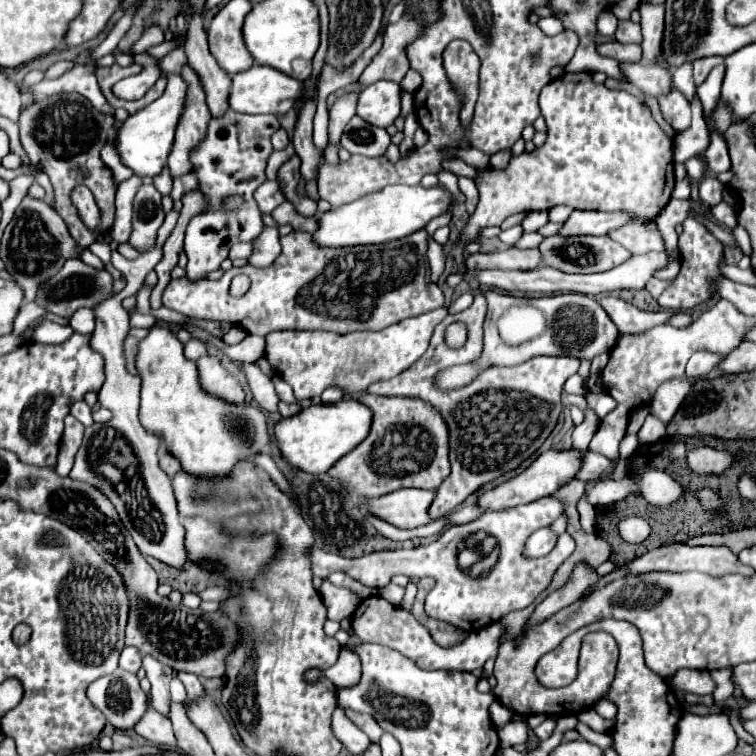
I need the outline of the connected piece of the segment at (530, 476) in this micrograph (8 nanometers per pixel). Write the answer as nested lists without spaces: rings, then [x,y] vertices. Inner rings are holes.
[[[565,449],[565,451],[545,451],[541,453],[521,475],[513,477],[507,483],[497,485],[495,489],[487,491],[481,499],[479,505],[487,507],[491,511],[497,509],[509,509],[509,507],[517,507],[517,505],[525,505],[543,497],[549,497],[551,493],[555,493],[559,487],[563,487],[565,483],[569,483],[571,479],[575,479],[575,475],[579,473],[581,465],[583,465],[583,457],[585,453],[579,449]]]

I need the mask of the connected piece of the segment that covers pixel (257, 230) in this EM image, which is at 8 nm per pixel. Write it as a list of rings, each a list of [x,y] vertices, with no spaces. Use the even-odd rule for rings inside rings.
[[[227,111],[221,119],[211,119],[207,139],[201,143],[193,159],[193,171],[199,177],[199,191],[207,195],[207,211],[191,219],[185,235],[185,253],[187,253],[187,279],[199,281],[207,273],[221,267],[229,257],[231,245],[239,241],[253,241],[263,231],[263,219],[257,211],[253,199],[255,189],[265,181],[267,157],[273,153],[271,135],[279,129],[275,115],[245,115],[237,111]]]

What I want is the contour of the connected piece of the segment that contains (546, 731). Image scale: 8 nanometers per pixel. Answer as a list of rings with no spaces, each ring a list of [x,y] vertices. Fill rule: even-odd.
[[[547,717],[539,727],[533,729],[533,733],[535,733],[539,739],[547,739],[547,737],[551,737],[553,729],[555,729],[555,721],[553,721],[551,717]]]

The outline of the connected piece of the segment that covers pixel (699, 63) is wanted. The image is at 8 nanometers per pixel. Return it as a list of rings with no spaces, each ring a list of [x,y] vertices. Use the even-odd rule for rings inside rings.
[[[717,55],[697,59],[697,61],[693,63],[693,67],[695,67],[695,71],[693,71],[693,73],[695,73],[695,83],[697,83],[697,85],[701,85],[701,83],[705,81],[707,73],[709,73],[715,65],[719,65],[719,63],[723,63],[723,57],[717,57]]]

